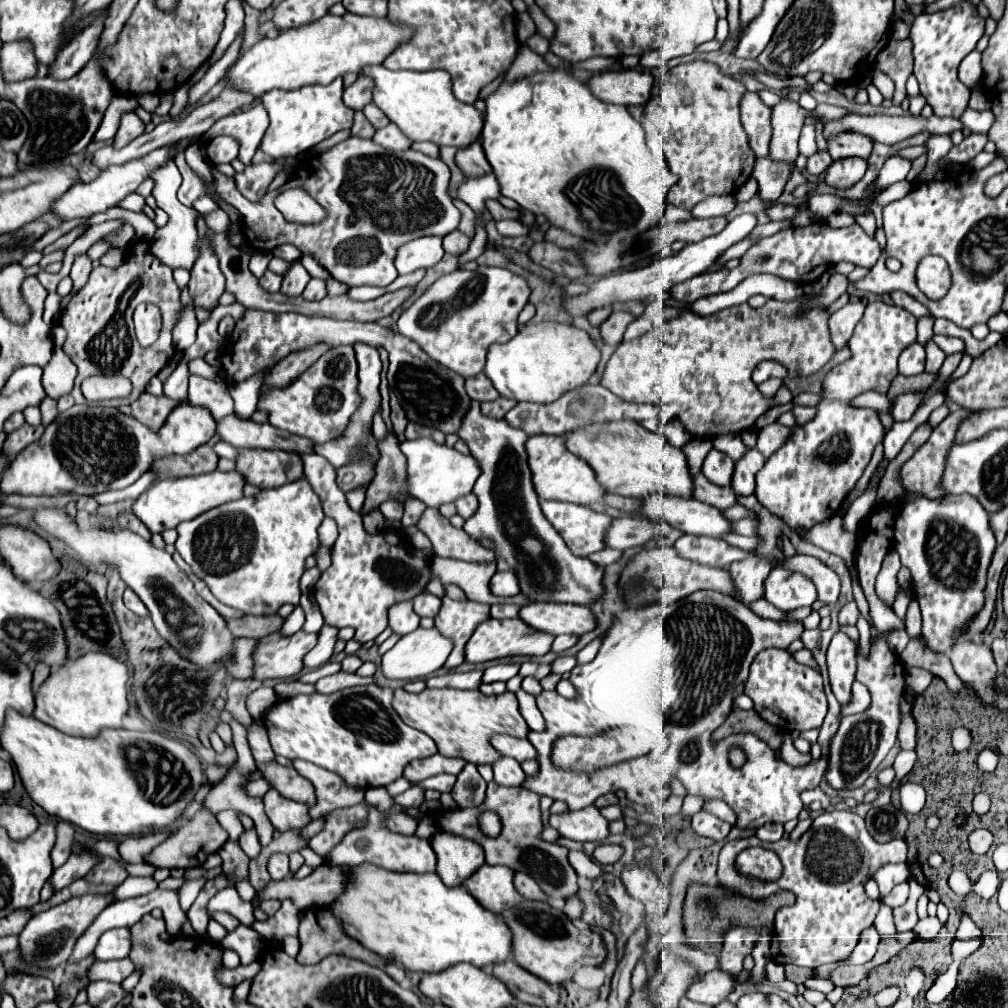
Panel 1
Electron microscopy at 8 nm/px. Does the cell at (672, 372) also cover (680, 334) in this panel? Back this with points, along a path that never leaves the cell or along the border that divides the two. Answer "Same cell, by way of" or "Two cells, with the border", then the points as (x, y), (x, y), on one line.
Same cell, by way of (679, 351)

